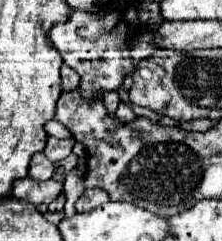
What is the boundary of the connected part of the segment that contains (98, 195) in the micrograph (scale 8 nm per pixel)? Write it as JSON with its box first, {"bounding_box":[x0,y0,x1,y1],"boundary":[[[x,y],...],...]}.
{"bounding_box":[75,188,109,212],"boundary":[[[87,188],[83,192],[83,196],[77,200],[75,208],[77,208],[77,212],[89,212],[89,210],[93,210],[93,208],[105,204],[105,202],[109,202],[109,196],[107,196],[105,190],[101,190],[101,188]]]}

